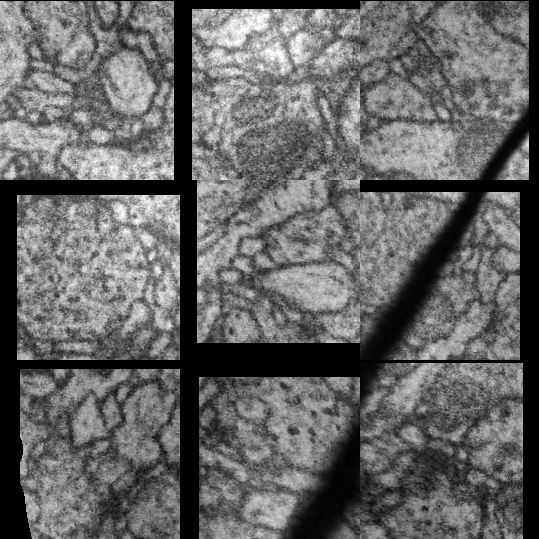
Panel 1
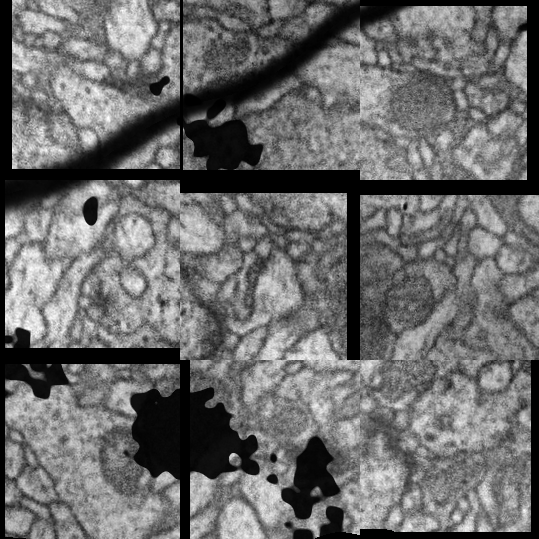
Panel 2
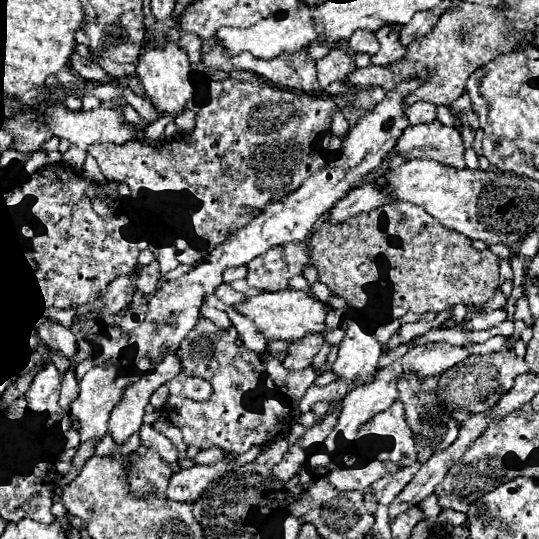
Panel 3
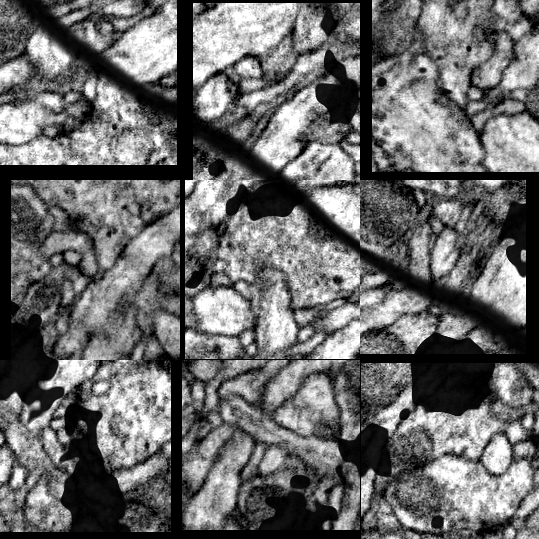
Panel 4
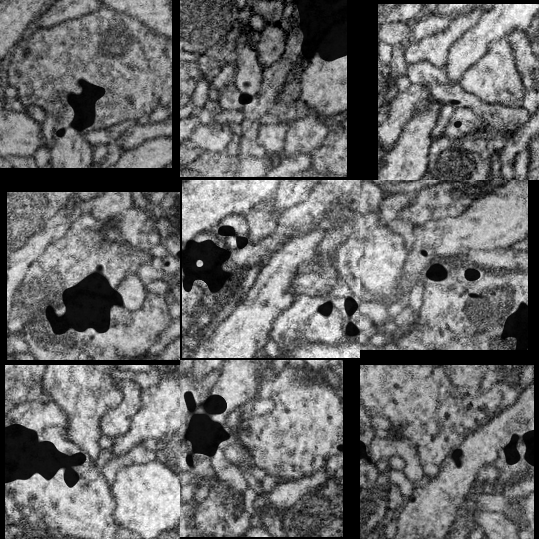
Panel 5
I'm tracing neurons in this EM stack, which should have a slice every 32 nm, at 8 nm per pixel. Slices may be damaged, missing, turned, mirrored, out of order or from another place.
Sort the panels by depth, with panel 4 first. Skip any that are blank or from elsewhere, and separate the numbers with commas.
4, 5, 3, 1, 2

